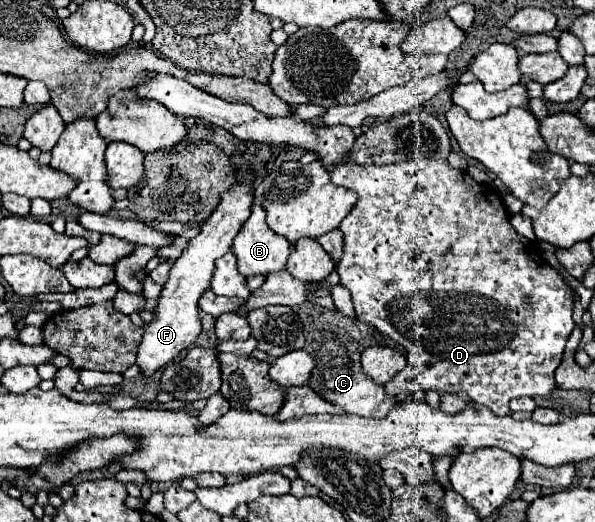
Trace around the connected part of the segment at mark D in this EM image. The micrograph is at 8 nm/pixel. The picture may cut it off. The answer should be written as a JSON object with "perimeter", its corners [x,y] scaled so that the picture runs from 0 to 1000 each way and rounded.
{"perimeter":[[[682,307],[682,310],[666,310],[666,314],[645,314],[645,318],[605,318],[595,310],[578,310],[575,318],[565,318],[555,326],[555,345],[565,356],[588,360],[602,372],[602,387],[595,402],[575,421],[571,441],[578,448],[578,487],[565,510],[565,521],[571,529],[571,548],[588,556],[598,609],[605,617],[615,617],[649,640],[652,648],[666,651],[672,663],[682,670],[686,697],[676,713],[662,720],[649,736],[649,751],[655,759],[669,759],[676,751],[703,751],[703,747],[729,747],[736,755],[770,755],[780,751],[790,759],[790,770],[800,778],[817,778],[827,785],[834,797],[854,797],[857,793],[857,766],[874,762],[874,759],[921,759],[934,743],[931,713],[945,693],[951,655],[965,632],[965,613],[961,613],[961,594],[968,567],[955,552],[955,544],[945,536],[945,529],[911,494],[901,464],[874,452],[861,429],[857,429],[857,410],[850,406],[840,372],[830,360],[810,356],[800,345],[790,341],[787,330],[766,326],[753,314],[753,307]]]}

